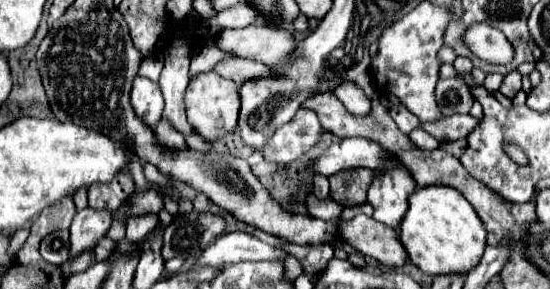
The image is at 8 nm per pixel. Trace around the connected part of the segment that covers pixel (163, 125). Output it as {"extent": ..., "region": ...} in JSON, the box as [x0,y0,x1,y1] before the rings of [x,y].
{"extent":[156,119,188,151],"region":[[[164,119],[156,125],[156,137],[158,137],[158,141],[160,141],[164,147],[168,147],[168,151],[170,151],[170,149],[178,149],[178,151],[188,149],[188,145],[186,145],[186,141],[184,141],[184,135],[178,133],[178,131],[174,131],[174,129],[170,127],[170,123],[164,121]]]}

